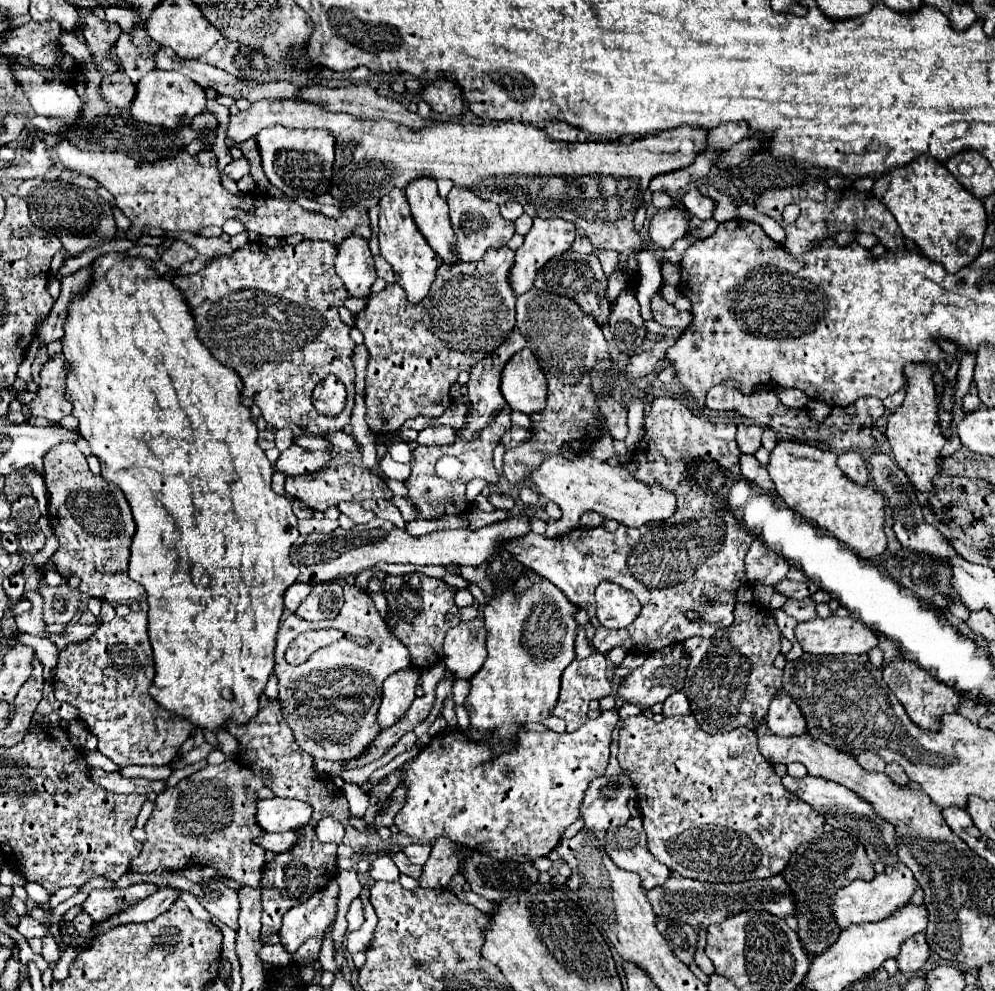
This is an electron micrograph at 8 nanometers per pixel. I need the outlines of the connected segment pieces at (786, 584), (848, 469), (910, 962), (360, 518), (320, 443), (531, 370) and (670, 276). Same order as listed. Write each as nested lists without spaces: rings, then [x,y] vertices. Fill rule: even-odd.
[[[780,581],[774,585],[774,591],[786,595],[786,597],[794,597],[794,599],[804,599],[810,597],[818,591],[818,585],[814,581],[804,581],[804,583],[796,583],[796,581]]]
[[[848,451],[848,453],[838,455],[838,467],[844,471],[844,475],[848,475],[858,485],[868,483],[868,467],[866,467],[866,461],[862,459],[860,453]]]
[[[918,933],[916,937],[910,937],[908,941],[902,943],[902,949],[896,957],[896,963],[898,963],[898,971],[900,973],[916,973],[922,969],[922,965],[926,963],[930,955],[930,949],[928,949],[928,943],[926,943],[926,937],[922,933]]]
[[[340,503],[338,509],[340,509],[340,513],[344,513],[346,517],[350,517],[354,523],[368,523],[370,519],[376,517],[374,513],[366,511],[360,503]]]
[[[302,435],[302,437],[294,437],[296,445],[304,447],[304,449],[330,449],[332,445],[324,439],[324,437],[314,437],[314,435]]]
[[[526,347],[514,353],[500,377],[500,391],[508,405],[520,413],[536,413],[546,405],[546,377]]]
[[[662,265],[662,277],[668,285],[678,285],[680,281],[680,273],[678,273],[678,265]]]

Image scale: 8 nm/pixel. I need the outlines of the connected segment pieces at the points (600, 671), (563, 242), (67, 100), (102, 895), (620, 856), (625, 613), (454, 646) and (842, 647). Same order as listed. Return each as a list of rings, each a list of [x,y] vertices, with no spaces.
[[[592,653],[590,657],[578,661],[574,659],[570,663],[570,667],[566,667],[564,675],[562,675],[562,687],[560,687],[560,697],[558,697],[558,703],[556,707],[552,709],[552,715],[560,717],[566,721],[566,731],[572,733],[572,731],[578,731],[586,721],[588,721],[588,703],[592,699],[602,699],[606,695],[612,693],[612,685],[606,677],[606,655],[602,653]]]
[[[536,217],[534,219],[534,225],[532,229],[528,231],[524,243],[520,249],[516,249],[516,257],[514,257],[514,263],[512,263],[512,269],[510,269],[510,285],[512,285],[512,291],[516,295],[522,295],[526,293],[528,289],[532,289],[534,285],[534,277],[536,273],[540,271],[542,265],[546,265],[554,255],[560,255],[560,253],[566,253],[572,245],[576,237],[576,227],[574,223],[568,223],[564,219],[540,219]]]
[[[14,65],[14,75],[20,81],[20,89],[28,95],[36,115],[62,117],[66,125],[74,125],[80,117],[82,101],[72,85],[42,81],[42,75],[32,67]]]
[[[136,883],[128,889],[94,889],[82,903],[82,911],[88,913],[96,923],[100,923],[110,915],[136,905],[136,901],[142,901],[156,891],[158,887],[152,883]]]
[[[632,817],[626,825],[606,831],[606,853],[624,871],[634,871],[642,879],[644,889],[662,887],[672,875],[666,865],[656,861],[646,847],[642,819]]]
[[[600,583],[596,589],[596,617],[608,629],[628,627],[640,615],[640,601],[616,583]]]
[[[476,617],[472,621],[452,627],[444,639],[444,653],[446,653],[444,655],[446,667],[452,669],[458,679],[472,679],[486,661],[486,629],[484,629],[482,617]]]
[[[838,615],[798,623],[796,639],[804,653],[812,655],[860,655],[878,645],[876,635],[862,621]]]

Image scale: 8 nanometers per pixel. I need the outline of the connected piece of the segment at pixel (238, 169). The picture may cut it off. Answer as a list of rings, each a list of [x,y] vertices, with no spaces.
[[[242,157],[242,159],[236,159],[236,161],[232,161],[226,169],[224,169],[224,175],[228,175],[228,177],[232,177],[234,181],[238,181],[238,179],[242,179],[250,169],[246,169],[246,165],[248,165],[248,161]]]

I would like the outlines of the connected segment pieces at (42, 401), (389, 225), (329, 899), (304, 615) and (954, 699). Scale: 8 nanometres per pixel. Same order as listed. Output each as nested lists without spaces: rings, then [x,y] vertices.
[[[56,355],[50,359],[40,373],[40,389],[38,399],[30,403],[32,415],[42,415],[50,421],[60,421],[64,415],[72,411],[72,405],[64,397],[64,383],[66,383],[66,363],[64,355]]]
[[[392,189],[386,197],[380,199],[378,205],[380,205],[380,231],[378,231],[380,255],[392,265],[396,283],[406,291],[406,299],[416,305],[428,295],[428,289],[436,277],[438,257],[436,253],[432,253],[432,247],[424,241],[424,235],[416,229],[404,191]]]
[[[330,881],[322,891],[312,895],[308,901],[292,907],[284,915],[280,927],[280,943],[286,951],[296,953],[296,949],[308,937],[324,937],[326,927],[334,921],[338,911],[338,883]]]
[[[334,581],[318,583],[312,587],[312,593],[300,603],[296,609],[296,615],[306,621],[322,621],[332,619],[340,613],[344,603],[342,587]]]
[[[896,659],[892,663],[888,663],[884,667],[884,681],[888,683],[890,691],[894,691],[894,695],[902,701],[908,717],[924,731],[940,731],[940,717],[946,713],[954,713],[960,701],[960,693],[948,685],[942,685],[940,681],[936,681],[928,671],[920,669],[916,663],[912,661],[904,661],[904,659]]]

